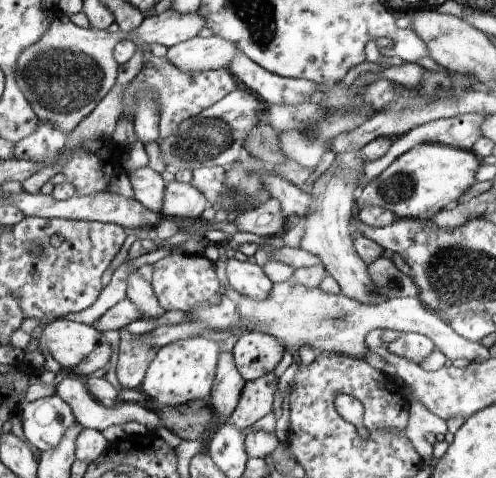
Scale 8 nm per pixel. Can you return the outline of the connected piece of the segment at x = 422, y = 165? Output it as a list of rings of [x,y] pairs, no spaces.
[[[438,143],[417,145],[400,155],[375,181],[357,196],[357,205],[371,203],[393,212],[396,219],[428,220],[457,199],[475,183],[479,159],[471,151]]]

